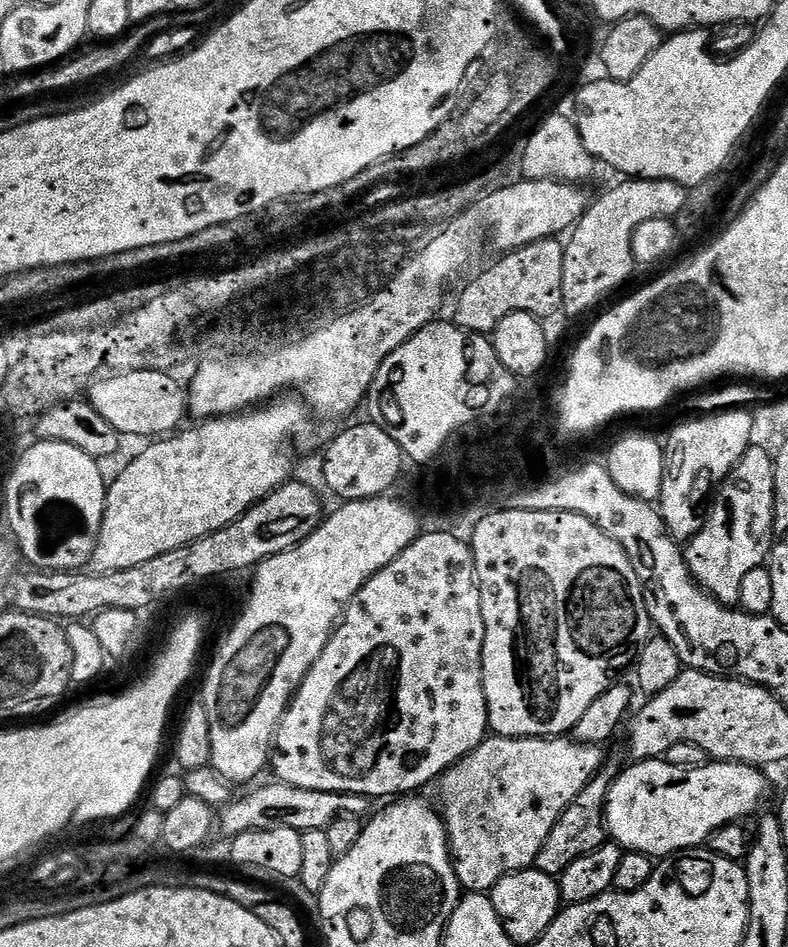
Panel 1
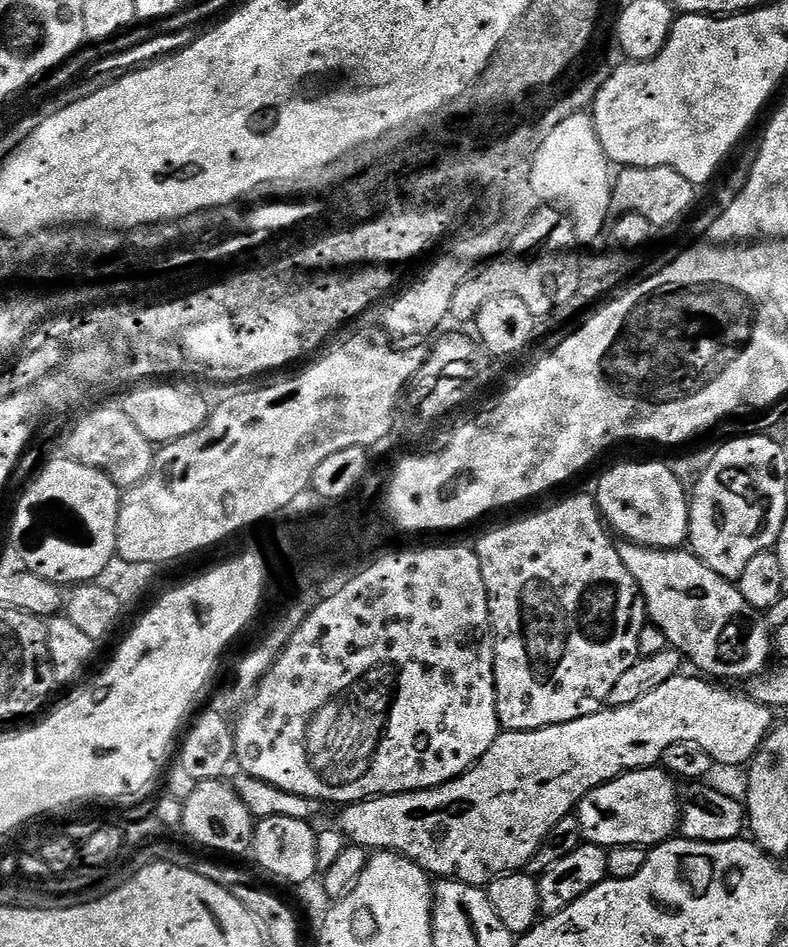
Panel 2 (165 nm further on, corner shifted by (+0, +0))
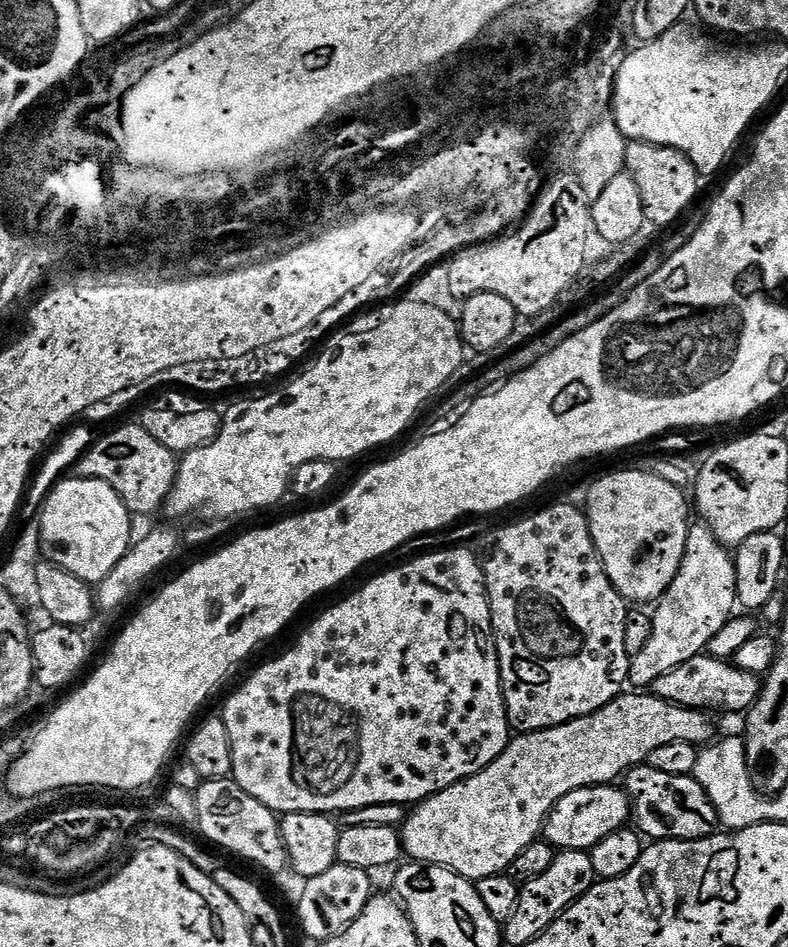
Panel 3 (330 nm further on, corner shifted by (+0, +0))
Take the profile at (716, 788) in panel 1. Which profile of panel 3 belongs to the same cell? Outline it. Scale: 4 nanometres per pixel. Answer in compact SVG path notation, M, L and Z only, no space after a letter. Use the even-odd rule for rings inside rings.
M595 784L592 788L579 788L566 794L566 798L554 806L548 821L544 823L543 839L557 850L588 852L598 842L602 842L602 838L625 827L633 810L627 791L623 787L616 787L620 786Z

